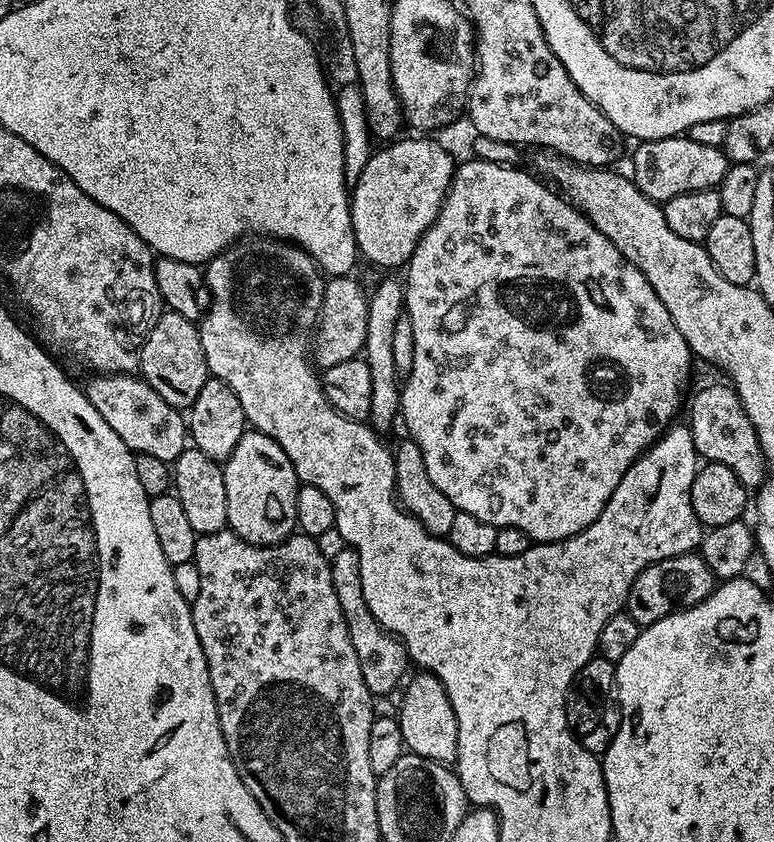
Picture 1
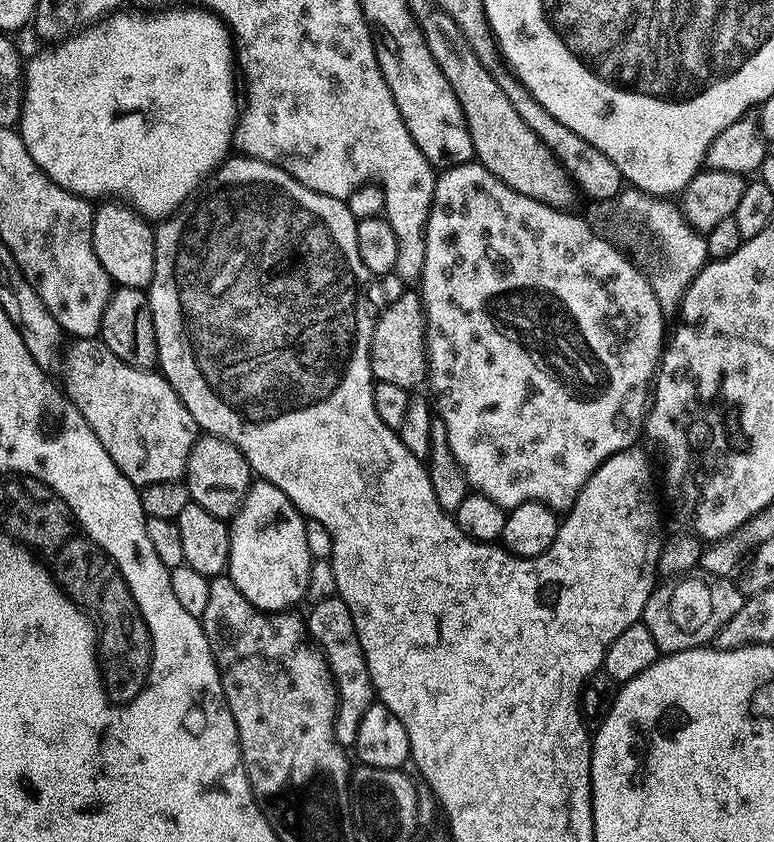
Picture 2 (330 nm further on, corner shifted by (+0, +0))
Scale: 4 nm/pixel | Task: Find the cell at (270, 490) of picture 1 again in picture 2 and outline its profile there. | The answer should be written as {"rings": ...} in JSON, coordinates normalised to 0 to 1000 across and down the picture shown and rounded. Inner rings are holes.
{"rings":[[[335,568],[322,575],[315,595],[298,614],[292,679],[313,707],[339,727],[363,727],[394,711],[401,662],[393,620],[394,614],[359,577]]]}

